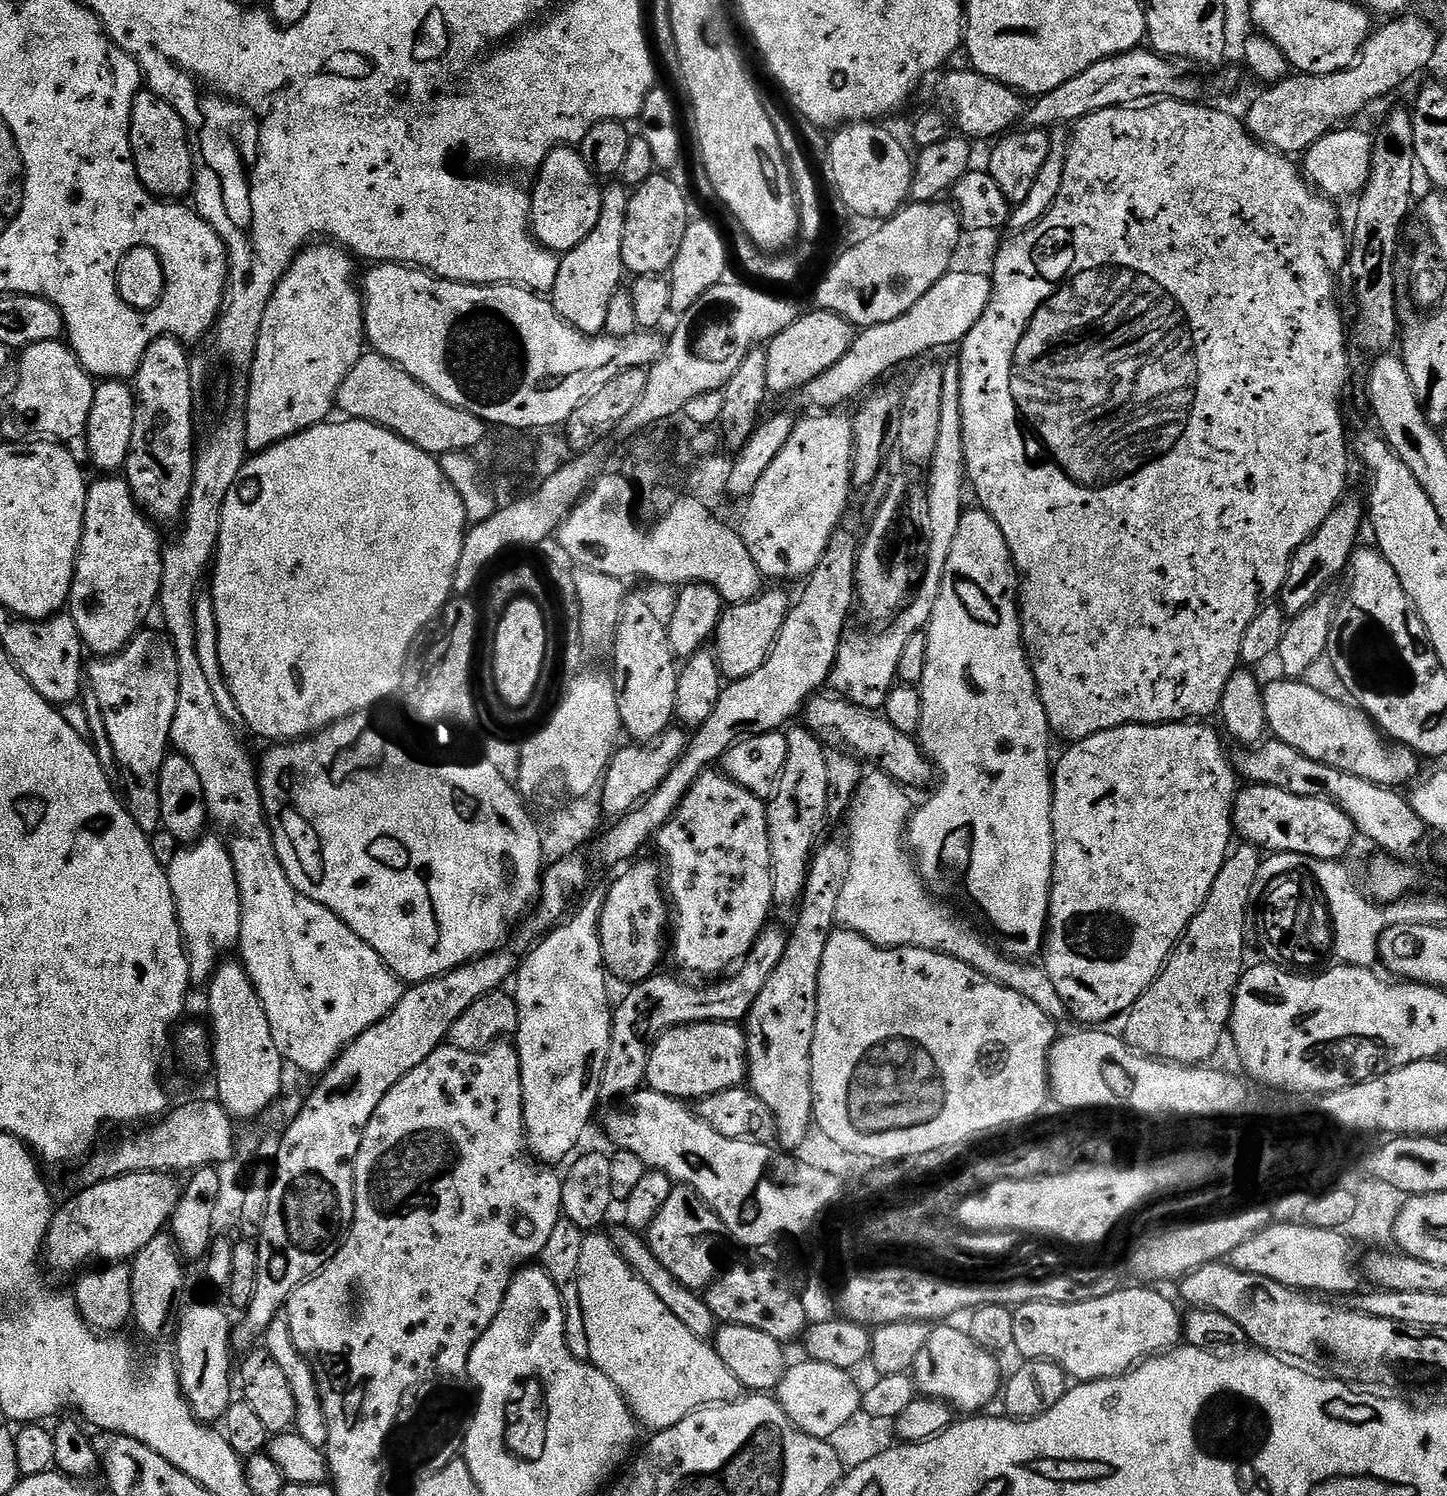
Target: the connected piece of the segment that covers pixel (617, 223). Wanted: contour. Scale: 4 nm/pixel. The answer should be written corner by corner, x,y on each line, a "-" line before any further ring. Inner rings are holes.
612,182
609,184
612,185
609,188
605,187
600,193
602,210
598,214
598,226
594,226
594,230
590,230
590,234
578,247
563,255
558,278
550,293
551,302
555,306
557,314
584,336
593,338
599,337
604,332
606,310
610,307
610,298
614,298
614,294
621,291
620,279
626,276
626,269
622,262
622,237
626,235
626,214
628,213
630,192
623,183

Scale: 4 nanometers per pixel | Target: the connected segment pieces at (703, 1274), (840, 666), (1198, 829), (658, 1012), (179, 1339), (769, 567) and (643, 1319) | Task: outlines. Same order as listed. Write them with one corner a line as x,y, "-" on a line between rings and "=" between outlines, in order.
676,1186
673,1187
670,1198
666,1198
662,1210
658,1210
654,1222
647,1228
646,1243
654,1258
658,1258
658,1262
662,1262
662,1266
666,1266
666,1270
670,1270
674,1278
678,1278
678,1282
693,1290
704,1290
717,1279
721,1271
720,1264
716,1261
716,1247
720,1244
720,1235
723,1237
725,1232
720,1215
692,1187
=
952,358
948,364
943,365
942,382
942,407
938,421
938,443
934,445
934,458
926,469
926,541
928,540
928,553
922,556
922,575
920,583
915,589
914,595
908,602
908,607
892,621
887,629
888,636
880,636
876,644
871,644
860,632
845,631
844,639
840,642
835,667
830,677
831,691
837,697
849,700
854,706
865,710
883,709
888,695
892,693
898,677
898,658
902,658
903,647
906,642
916,633
923,633
928,627
930,618
934,614
934,602
940,596
942,590
942,578
946,574
946,558
950,558
950,550
954,546
954,538
958,534
960,517
966,511
964,505
964,492
966,488
966,465
964,463
964,439
962,438
962,398
961,398
961,368
957,359
=
1173,722
1173,723
1170,723
1170,724
1149,724
1149,725
1147,725
1147,724
1124,724
1124,725
1122,725
1122,726
1121,726
1121,728
1111,728
1111,729
1110,729
1110,730
1106,730
1106,731
1105,731
1105,732
1099,732
1099,733
1098,733
1098,734
1094,734
1094,735
1093,735
1093,736
1091,736
1091,737
1090,737
1090,738
1086,738
1086,739
1085,739
1085,740
1078,740
1078,741
1075,741
1075,743
1073,743
1073,744
1072,744
1072,745
1071,745
1071,747
1069,747
1069,748
1072,748
1072,749
1070,749
1070,750
1069,750
1069,752
1068,752
1068,753
1066,753
1066,754
1065,754
1065,756
1064,756
1064,757
1062,757
1062,758
1061,758
1061,760
1060,760
1060,757
1059,757
1059,760
1058,760
1058,763
1057,763
1057,764
1056,764
1056,765
1055,765
1055,768
1054,768
1054,775
1053,775
1053,778
1052,778
1052,825
1053,825
1053,826
1054,826
1054,846
1055,846
1055,847
1056,847
1056,853
1055,853
1055,854
1054,854
1054,866
1055,866
1055,867
1056,867
1056,868
1055,868
1055,870
1054,870
1054,871
1052,871
1052,893
1051,893
1051,894
1050,894
1050,906
1049,906
1049,907
1048,907
1048,931
1047,931
1047,933
1046,933
1046,943
1045,943
1045,945
1044,945
1044,947
1043,947
1043,949
1042,949
1042,957
1043,957
1043,956
1044,956
1044,961
1042,961
1042,967
1043,967
1043,969
1044,969
1044,971
1045,971
1045,972
1047,972
1047,974
1048,974
1048,977
1049,977
1049,978
1050,978
1050,982
1054,982
1054,990
1058,990
1058,994
1059,994
1059,995
1060,995
1060,997
1061,997
1061,998
1063,998
1063,1000
1064,1000
1064,1003
1065,1003
1065,1005
1066,1005
1066,1008
1067,1008
1067,1011
1068,1011
1068,1012
1069,1012
1069,1013
1071,1013
1071,1012
1073,1012
1073,1014
1074,1014
1074,1015
1076,1015
1076,1016
1077,1016
1077,1018
1078,1018
1078,1019
1080,1019
1080,1020
1085,1020
1085,1022
1086,1022
1086,1023
1088,1023
1088,1024
1085,1024
1085,1025
1088,1025
1088,1026
1100,1026
1100,1025
1103,1025
1103,1024
1100,1024
1100,1023
1102,1023
1102,1022
1103,1022
1103,1020
1112,1020
1112,1019
1114,1019
1114,1018
1115,1018
1115,1016
1116,1016
1116,1015
1118,1015
1118,1014
1119,1014
1119,1012
1120,1012
1120,1015
1121,1015
1121,1014
1124,1014
1124,1013
1127,1013
1127,1011
1128,1011
1128,1009
1130,1009
1130,1008
1132,1008
1132,1007
1133,1007
1133,1006
1134,1006
1134,1002
1138,1002
1138,998
1139,998
1139,997
1140,997
1140,995
1142,995
1142,994
1143,994
1143,992
1144,992
1144,991
1145,991
1145,990
1147,990
1147,989
1148,989
1148,988
1149,988
1149,987
1150,987
1150,985
1151,985
1151,984
1152,984
1152,983
1154,983
1154,982
1155,982
1155,981
1156,981
1156,979
1157,979
1157,978
1158,978
1158,974
1159,974
1159,973
1160,973
1160,971
1161,971
1161,970
1162,970
1162,969
1164,969
1164,965
1165,965
1165,964
1167,964
1167,963
1168,963
1168,960
1169,960
1169,958
1170,958
1170,957
1171,957
1171,956
1172,956
1172,954
1173,954
1173,952
1175,952
1175,950
1176,950
1176,944
1177,944
1177,943
1178,943
1178,942
1179,942
1179,941
1180,941
1180,937
1181,937
1181,936
1183,936
1183,935
1184,935
1184,931
1185,931
1185,930
1186,930
1186,929
1188,929
1188,924
1189,924
1189,923
1190,923
1190,922
1191,922
1191,921
1192,921
1192,920
1193,920
1193,919
1194,919
1194,918
1195,918
1195,916
1196,916
1196,915
1198,915
1198,914
1199,914
1199,912
1200,912
1200,908
1201,908
1201,906
1203,906
1203,905
1204,905
1204,903
1206,903
1206,901
1208,901
1208,895
1209,895
1209,894
1210,894
1210,890
1211,890
1211,889
1212,889
1212,887
1213,887
1213,886
1214,886
1214,878
1215,878
1215,877
1216,877
1216,876
1217,876
1217,875
1218,875
1218,873
1219,873
1219,872
1220,872
1220,871
1221,871
1221,870
1222,870
1222,866
1223,866
1223,865
1224,865
1224,861
1225,861
1225,860
1227,860
1227,859
1228,859
1228,857
1229,857
1229,855
1230,855
1230,849
1231,849
1231,848
1232,848
1232,847
1233,847
1233,844
1232,844
1232,840
1233,840
1233,841
1234,841
1234,825
1233,825
1233,822
1232,822
1232,811
1233,811
1233,810
1234,810
1234,806
1235,806
1235,805
1236,805
1236,794
1237,794
1237,791
1238,791
1238,783
1237,783
1237,784
1236,784
1236,780
1237,780
1237,781
1238,781
1238,772
1237,772
1237,769
1236,769
1236,768
1235,768
1235,767
1234,767
1234,760
1233,760
1233,764
1232,764
1232,760
1231,760
1231,758
1230,758
1230,757
1228,757
1228,752
1227,752
1227,750
1226,750
1226,749
1224,749
1224,744
1223,744
1223,742
1222,742
1222,741
1220,741
1220,736
1221,736
1221,733
1220,733
1220,732
1219,732
1219,731
1217,731
1217,732
1218,732
1218,733
1216,733
1216,732
1215,732
1215,730
1214,730
1214,729
1212,729
1212,728
1211,728
1211,726
1210,726
1210,725
1208,725
1208,722
=
771,930
761,932
756,939
756,945
743,963
727,978
705,983
708,984
705,988
699,988
696,984
683,984
672,976
662,974
652,975
647,980
631,985
624,1001
615,1005
612,1014
610,1050
606,1054
604,1083
600,1086
601,1097
605,1101
612,1100
615,1096
624,1098
645,1083
648,1055
652,1052
652,1045
663,1032
669,1032
672,1028
683,1028
686,1024
701,1024
711,1020
743,1021
758,994
762,992
762,986
766,986
766,978
770,978
774,966
778,966
785,943
785,933
=
192,1304
185,1310
184,1317
180,1320
180,1329
176,1332
174,1359
176,1370
180,1373
180,1385
184,1391
184,1396
192,1408
192,1413
201,1422
223,1421
225,1412
234,1399
234,1393
232,1393
232,1380
234,1384
232,1348
234,1349
234,1324
228,1321
228,1316
222,1309
215,1308
212,1304
=
812,414
809,420
800,420
796,428
790,434
790,438
786,442
786,446
782,446
781,452
771,462
769,468
762,474
761,481
758,482
757,488
754,489
752,495
747,497
746,504
748,509
744,512
744,528
742,527
742,535
746,550
749,551
750,558
756,564
756,568
764,578
773,576
776,580
796,580
807,578
812,575
812,571
818,566
818,562
822,558
822,554
826,554
826,546
830,542
830,538
836,533
836,529
841,527
844,511
848,508
848,495
854,492
852,487
852,420
849,417
840,415
844,414
=
600,1234
585,1235
582,1242
582,1258
578,1258
578,1298
582,1298
582,1318
586,1318
586,1342
590,1342
588,1360
618,1386
618,1390
631,1406
637,1421
643,1427
645,1424
646,1427
652,1428
651,1430
669,1428
682,1418
686,1418
696,1408
705,1408
707,1404
724,1404
727,1400
739,1400
742,1395
741,1382
728,1369
726,1362
722,1362
722,1358
718,1358
715,1347
707,1339
696,1336
690,1330
686,1330
686,1326
682,1326
682,1322
668,1309
666,1302
662,1302
662,1298
658,1298
658,1294
654,1294
654,1290
650,1288
647,1281
643,1280
635,1269
624,1260
620,1251
612,1244
611,1235
596,1235

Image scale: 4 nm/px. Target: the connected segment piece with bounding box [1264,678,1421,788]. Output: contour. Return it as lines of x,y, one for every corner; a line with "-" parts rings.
1279,679
1264,688
1266,718
1275,739
1294,746
1294,750
1306,758
1337,768
1339,772
1383,784
1386,788
1396,788
1407,780
1415,781
1421,775
1420,764
1416,761
1417,753
1411,747
1389,743
1363,711
1339,704
1334,697
1304,684
1308,682

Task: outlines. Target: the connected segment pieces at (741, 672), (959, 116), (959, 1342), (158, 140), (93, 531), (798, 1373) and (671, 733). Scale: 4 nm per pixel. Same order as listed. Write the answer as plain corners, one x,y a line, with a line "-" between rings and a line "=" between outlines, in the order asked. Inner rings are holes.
768,592
765,596
759,596
733,603
721,615
720,625
714,633
716,661
720,664
721,673
729,681
746,678
754,674
754,670
761,668
772,652
772,647
776,645
784,620
788,617
790,599
788,600
786,593
-
756,598
757,600
752,600
=
967,70
968,72
952,72
944,80
944,96
948,99
954,124
961,137
969,141
992,140
1003,137
1009,131
1008,128
1016,119
1023,117
1026,112
1026,104
1021,93
997,83
996,80
986,78
981,72
=
963,1327
936,1328
928,1334
922,1354
918,1354
914,1365
915,1387
925,1396
935,1396
946,1400
953,1409
964,1411
964,1414
976,1414
992,1399
997,1399
1002,1388
1000,1364
993,1353
969,1336
=
142,90
134,98
130,142
138,178
146,191
165,201
176,202
193,191
196,167
192,165
192,146
182,118
160,96
=
96,478
88,485
84,533
80,550
76,554
76,573
72,579
72,592
67,607
72,621
78,626
78,634
85,649
100,658
115,656
145,627
144,619
157,607
160,583
164,569
164,553
160,536
153,521
144,515
124,478
=
804,1358
801,1364
796,1364
787,1369
784,1377
780,1379
780,1387
778,1389
778,1399
780,1405
786,1410
788,1417
795,1424
800,1425
806,1432
812,1433
814,1436
821,1438
830,1438
839,1428
844,1428
846,1422
850,1418
854,1418
857,1412
861,1411
861,1395
862,1388
852,1381
853,1373
851,1371
832,1366
821,1360
813,1360
=
673,726
651,746
621,747
608,763
608,770
602,781
603,811
612,818
628,815
634,808
639,808
666,777
671,774
673,766
684,757
690,740
679,727

